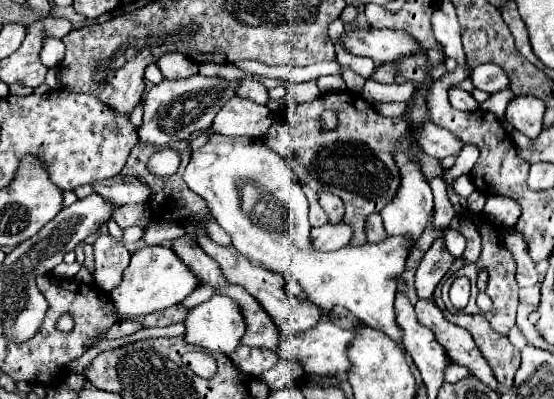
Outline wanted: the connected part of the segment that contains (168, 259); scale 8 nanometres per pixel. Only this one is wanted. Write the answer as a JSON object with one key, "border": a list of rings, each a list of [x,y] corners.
{"border":[[[146,246],[132,254],[130,266],[124,270],[122,284],[116,290],[112,290],[110,300],[118,310],[116,316],[120,320],[126,320],[126,318],[136,318],[142,314],[150,314],[150,312],[174,306],[182,302],[186,296],[190,296],[200,284],[202,280],[174,254],[172,248]]]}

